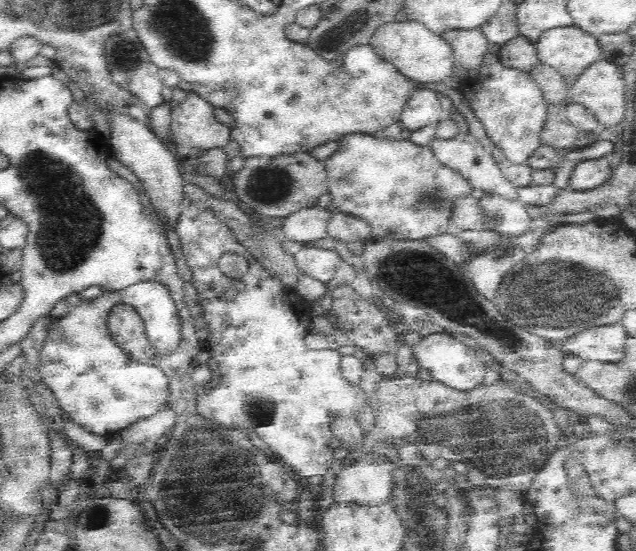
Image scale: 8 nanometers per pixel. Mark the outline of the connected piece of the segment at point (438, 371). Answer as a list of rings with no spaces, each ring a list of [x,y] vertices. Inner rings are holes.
[[[435,333],[423,336],[417,344],[412,346],[412,355],[421,369],[427,369],[434,381],[439,381],[459,391],[472,391],[484,383],[487,372],[483,364],[481,353],[469,351],[469,347],[453,339],[449,333]]]

